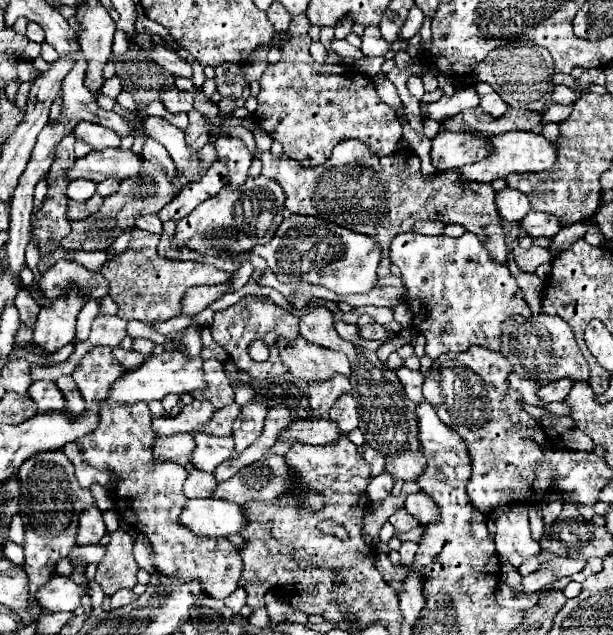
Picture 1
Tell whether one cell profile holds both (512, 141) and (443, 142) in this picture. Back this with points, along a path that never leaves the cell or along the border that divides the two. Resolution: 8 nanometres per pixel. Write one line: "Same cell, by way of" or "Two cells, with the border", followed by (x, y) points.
Two cells, with the border (458, 169), (467, 164), (480, 162), (488, 156), (488, 137)

